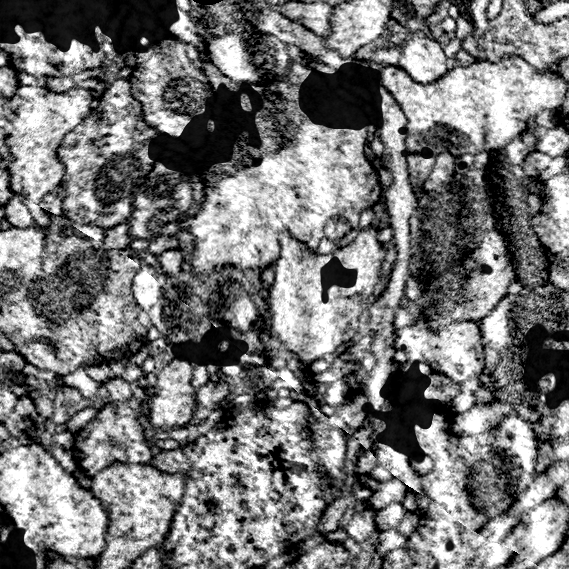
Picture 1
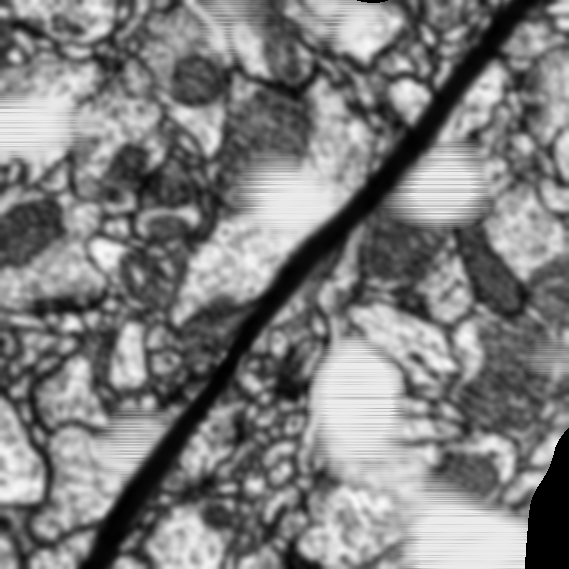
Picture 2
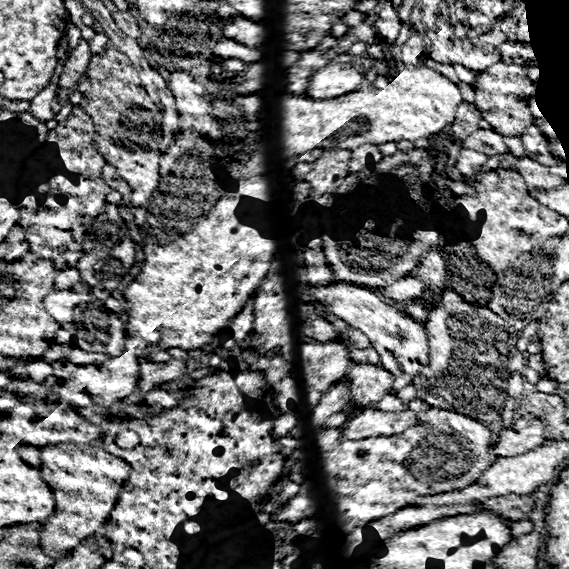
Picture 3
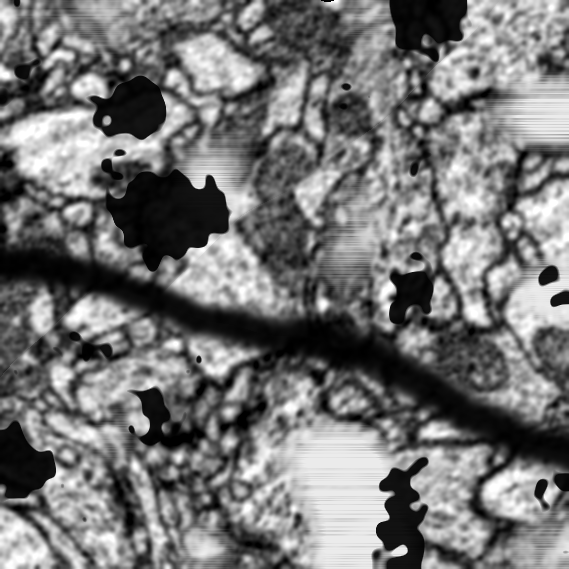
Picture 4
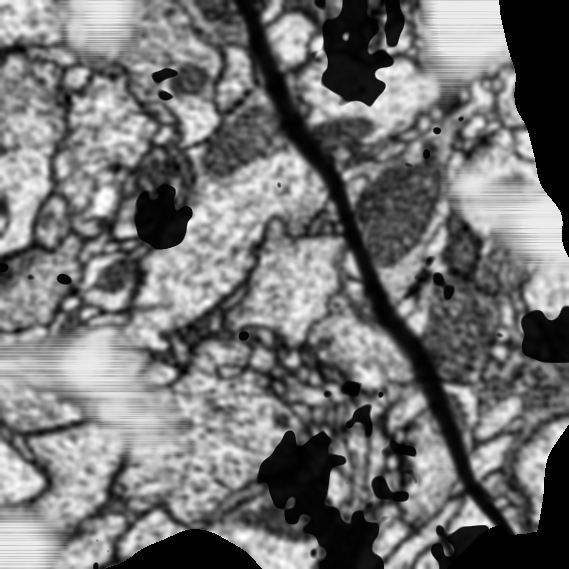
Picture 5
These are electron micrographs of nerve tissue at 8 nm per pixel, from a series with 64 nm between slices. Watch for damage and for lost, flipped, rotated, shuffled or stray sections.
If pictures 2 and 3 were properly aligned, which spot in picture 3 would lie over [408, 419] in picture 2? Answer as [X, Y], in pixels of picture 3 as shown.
[398, 413]

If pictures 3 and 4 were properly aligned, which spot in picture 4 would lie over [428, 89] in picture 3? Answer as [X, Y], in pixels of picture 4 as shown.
[28, 128]

